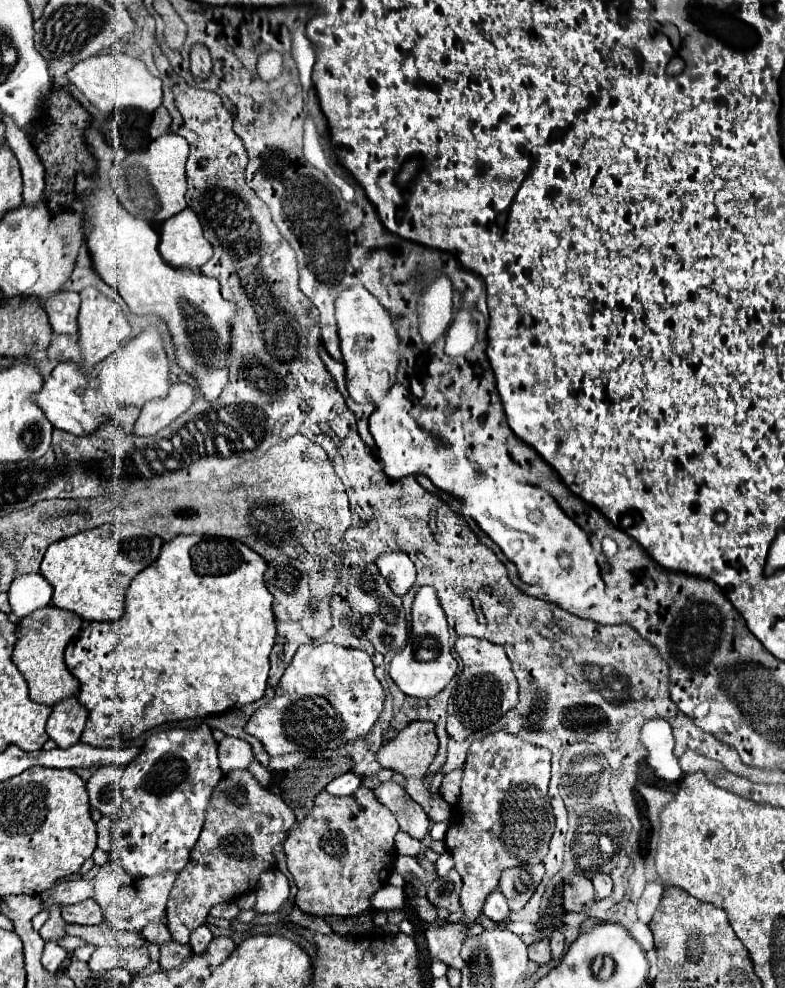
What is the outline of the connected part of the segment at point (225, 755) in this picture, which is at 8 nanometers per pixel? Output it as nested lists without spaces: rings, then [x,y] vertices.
[[[224,737],[218,745],[218,759],[220,759],[220,769],[228,773],[234,769],[246,769],[254,761],[254,755],[246,741],[236,737]]]

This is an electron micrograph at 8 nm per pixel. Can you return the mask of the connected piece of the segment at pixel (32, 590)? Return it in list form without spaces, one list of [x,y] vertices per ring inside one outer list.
[[[20,575],[14,577],[10,589],[10,607],[16,617],[26,617],[28,613],[48,607],[52,601],[52,587],[50,583],[40,575]]]

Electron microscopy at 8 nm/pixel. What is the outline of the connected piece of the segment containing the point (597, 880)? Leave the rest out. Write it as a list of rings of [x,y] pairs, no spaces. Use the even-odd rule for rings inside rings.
[[[596,873],[594,879],[592,879],[592,883],[594,883],[598,899],[604,899],[604,897],[608,897],[612,893],[612,879],[610,879],[610,875]]]

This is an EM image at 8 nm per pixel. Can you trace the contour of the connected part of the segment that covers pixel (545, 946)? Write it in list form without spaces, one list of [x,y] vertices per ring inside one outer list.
[[[542,939],[542,941],[534,943],[534,945],[530,945],[530,947],[528,947],[528,957],[530,957],[534,963],[538,963],[538,965],[548,963],[548,961],[552,959],[550,941],[548,941],[548,939]]]

